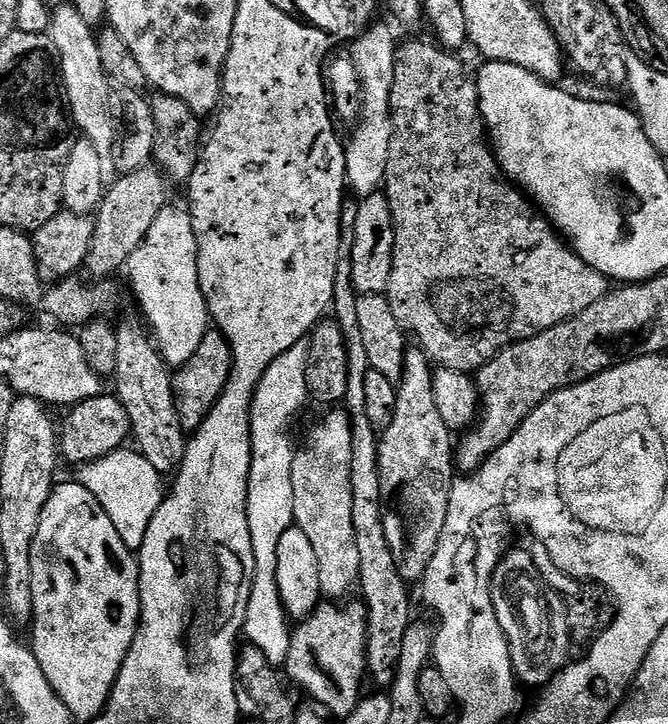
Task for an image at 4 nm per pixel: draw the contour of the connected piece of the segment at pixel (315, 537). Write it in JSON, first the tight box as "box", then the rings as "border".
{"box":[292,406,360,602],"border":[[[340,406],[325,412],[328,413],[309,430],[304,445],[295,449],[292,458],[292,518],[295,527],[300,528],[314,546],[321,593],[329,601],[340,602],[351,588],[357,587],[360,579],[350,480],[351,418]]]}

